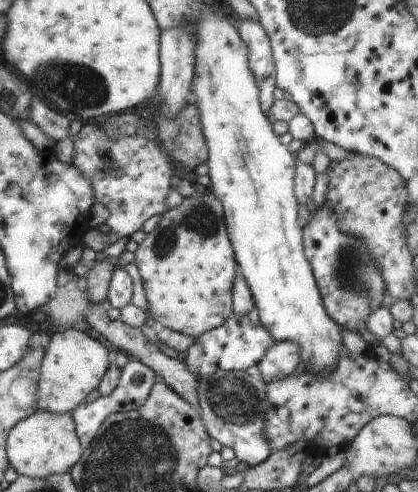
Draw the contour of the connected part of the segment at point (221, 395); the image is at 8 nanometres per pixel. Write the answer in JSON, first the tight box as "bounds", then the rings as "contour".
{"bounds":[198,368,272,468],"contour":[[[221,368],[198,382],[198,409],[210,437],[218,440],[223,447],[231,448],[239,462],[249,468],[265,462],[272,451],[263,430],[269,409],[266,383],[261,376],[255,377],[246,371],[226,371]]]}

